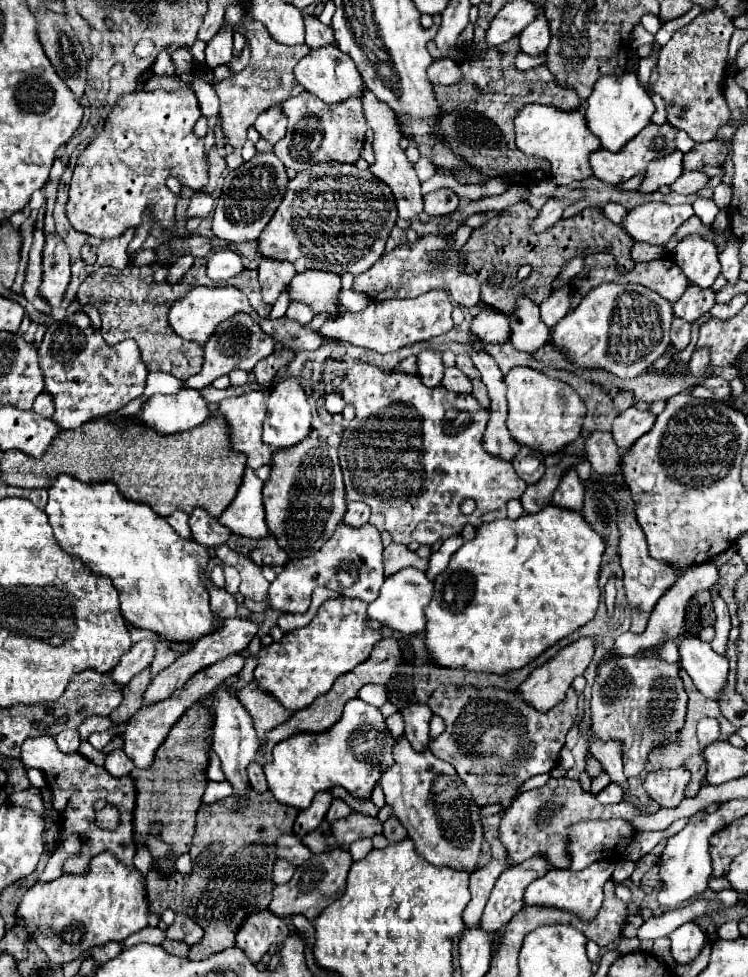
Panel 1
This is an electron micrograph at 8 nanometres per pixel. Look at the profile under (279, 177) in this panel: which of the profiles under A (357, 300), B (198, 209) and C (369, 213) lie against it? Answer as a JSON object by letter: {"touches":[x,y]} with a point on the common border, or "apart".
{"A":"apart","B":{"touches":[213,205]},"C":{"touches":[275,211]}}

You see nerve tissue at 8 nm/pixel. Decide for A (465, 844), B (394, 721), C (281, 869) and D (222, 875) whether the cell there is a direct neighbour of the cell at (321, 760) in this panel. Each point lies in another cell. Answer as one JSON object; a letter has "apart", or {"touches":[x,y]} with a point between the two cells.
{"A":{"touches":[390,764]},"B":{"touches":[388,729]},"C":"apart","D":{"touches":[280,801]}}

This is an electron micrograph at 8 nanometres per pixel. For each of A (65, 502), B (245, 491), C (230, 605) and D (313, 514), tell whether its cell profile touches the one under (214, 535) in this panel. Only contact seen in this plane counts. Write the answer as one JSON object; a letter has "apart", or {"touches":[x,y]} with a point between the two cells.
{"A":{"touches":[198,542]},"B":{"touches":[223,526]},"C":"apart","D":"apart"}

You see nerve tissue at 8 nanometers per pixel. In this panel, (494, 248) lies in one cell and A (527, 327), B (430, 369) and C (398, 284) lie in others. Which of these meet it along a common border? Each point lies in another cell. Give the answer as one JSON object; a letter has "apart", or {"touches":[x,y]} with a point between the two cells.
{"A":{"touches":[522,293]},"B":"apart","C":{"touches":[465,264]}}

